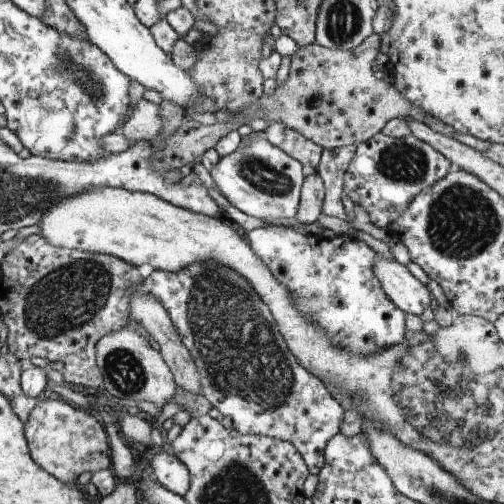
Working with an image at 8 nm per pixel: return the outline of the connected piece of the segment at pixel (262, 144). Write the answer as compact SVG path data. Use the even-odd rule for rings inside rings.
M262 131L256 132L248 142L241 142L232 154L220 158L210 175L218 186L218 191L238 210L259 219L276 220L296 217L306 178L303 165L274 144L270 144Z

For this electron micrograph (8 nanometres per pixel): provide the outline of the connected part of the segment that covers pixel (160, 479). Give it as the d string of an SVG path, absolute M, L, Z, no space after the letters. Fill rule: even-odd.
M160 451L149 462L154 480L173 494L184 497L190 489L190 472L168 451Z

